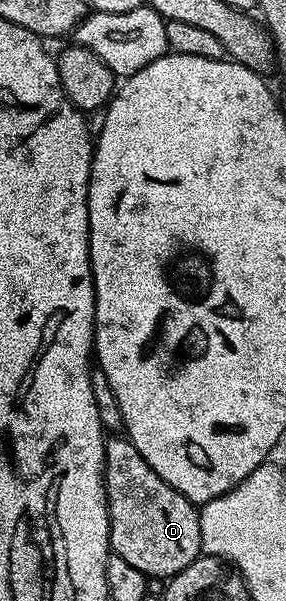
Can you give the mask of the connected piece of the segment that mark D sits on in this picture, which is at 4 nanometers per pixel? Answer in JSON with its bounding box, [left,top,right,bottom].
[103,437,202,580]

